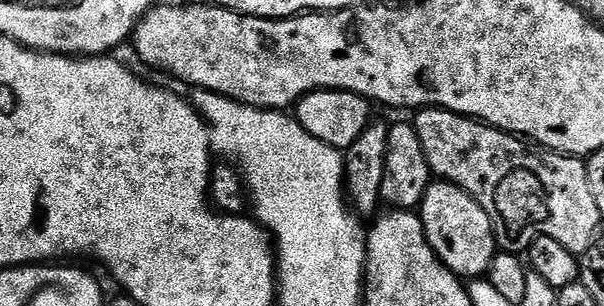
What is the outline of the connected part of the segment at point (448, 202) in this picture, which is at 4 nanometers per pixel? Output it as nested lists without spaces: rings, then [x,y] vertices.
[[[435,180],[426,188],[420,216],[432,251],[459,278],[478,279],[490,269],[496,252],[492,223],[480,203],[473,201],[463,189],[450,181]]]

